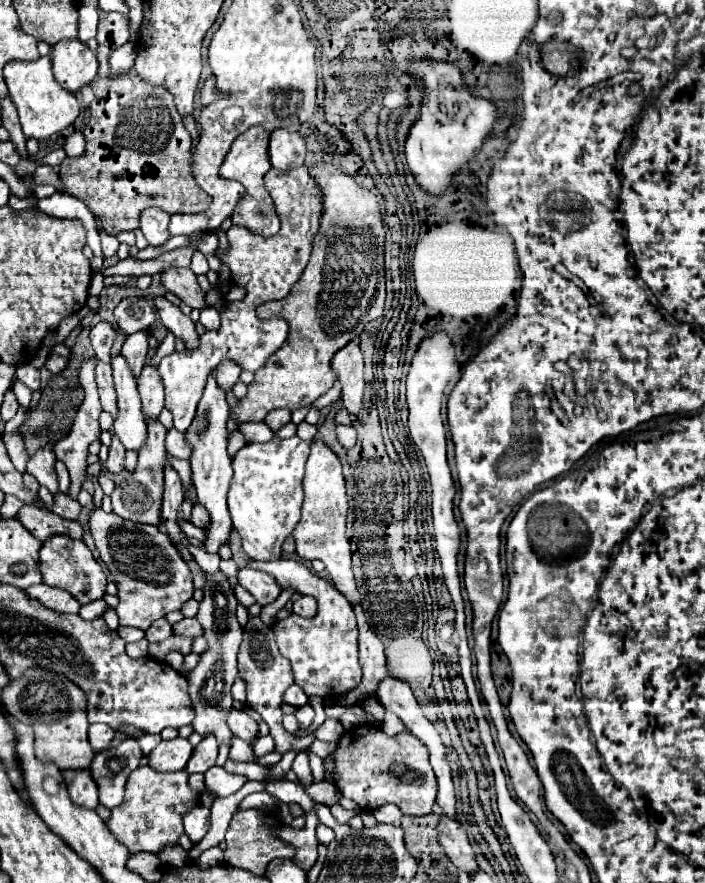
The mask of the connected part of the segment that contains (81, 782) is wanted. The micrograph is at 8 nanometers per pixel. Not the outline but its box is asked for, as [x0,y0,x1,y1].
[63,770,99,810]

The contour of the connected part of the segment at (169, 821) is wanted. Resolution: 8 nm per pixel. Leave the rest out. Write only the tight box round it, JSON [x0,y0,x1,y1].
[107,764,199,852]

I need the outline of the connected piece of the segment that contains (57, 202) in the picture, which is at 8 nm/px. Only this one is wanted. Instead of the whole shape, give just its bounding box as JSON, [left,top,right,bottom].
[37,192,103,256]

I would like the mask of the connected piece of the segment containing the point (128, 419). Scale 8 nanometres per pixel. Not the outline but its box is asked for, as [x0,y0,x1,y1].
[111,354,147,452]

